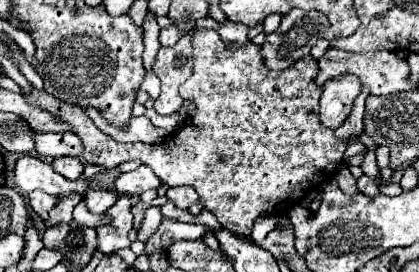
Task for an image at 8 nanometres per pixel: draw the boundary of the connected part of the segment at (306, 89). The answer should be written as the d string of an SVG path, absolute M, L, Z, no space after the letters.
M199 28L193 34L193 74L181 86L179 94L185 100L193 100L197 112L186 119L175 138L169 136L163 144L123 144L103 134L87 112L79 106L63 104L53 96L33 88L33 92L23 92L27 102L39 106L41 110L51 112L61 122L71 126L71 132L83 140L83 154L87 164L99 164L105 168L117 168L129 160L141 160L149 168L153 168L155 176L167 186L193 186L199 194L201 204L219 220L219 224L235 234L251 234L253 222L257 216L271 214L271 210L297 204L305 192L315 188L321 182L327 182L343 160L343 152L347 142L339 142L333 130L325 128L319 122L319 99L321 87L315 82L315 74L319 74L319 66L311 56L297 60L291 68L273 72L267 70L263 58L259 54L259 46L247 42L237 50L229 50L223 46L219 34L215 30Z

